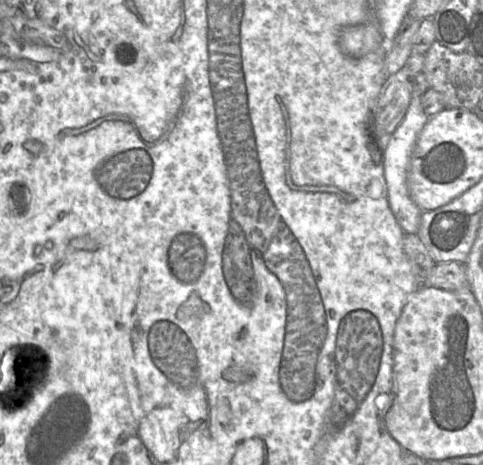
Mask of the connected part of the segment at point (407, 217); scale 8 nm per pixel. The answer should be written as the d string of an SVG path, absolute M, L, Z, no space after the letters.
M412 91L409 107L401 123L391 136L386 149L383 151L384 177L387 185L389 207L403 231L410 234L417 234L422 211L410 196L408 171L417 138L430 118L422 108L421 96L422 94L413 93Z

